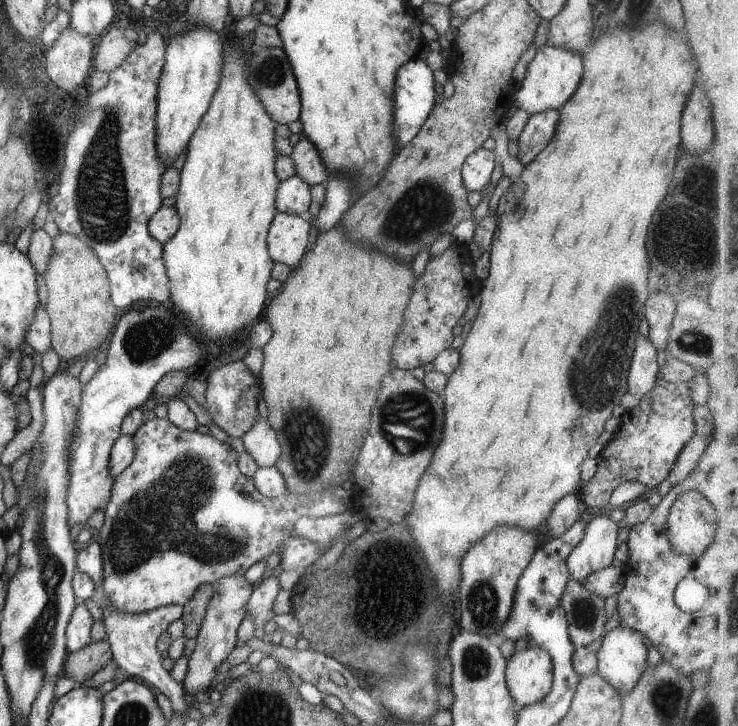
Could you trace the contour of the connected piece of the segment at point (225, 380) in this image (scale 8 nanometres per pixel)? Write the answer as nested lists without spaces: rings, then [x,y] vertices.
[[[240,360],[231,361],[213,369],[207,375],[205,384],[205,410],[212,422],[229,436],[241,438],[256,420],[257,397],[260,391],[259,380],[252,375]]]

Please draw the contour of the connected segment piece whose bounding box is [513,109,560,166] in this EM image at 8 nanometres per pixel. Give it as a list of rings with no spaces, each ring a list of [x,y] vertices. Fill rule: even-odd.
[[[557,109],[540,111],[529,116],[521,133],[516,137],[518,143],[517,159],[522,166],[529,164],[539,152],[545,148],[555,133],[555,122],[558,122],[560,113]]]

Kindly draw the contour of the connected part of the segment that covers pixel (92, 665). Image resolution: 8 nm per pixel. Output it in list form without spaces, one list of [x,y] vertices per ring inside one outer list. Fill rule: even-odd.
[[[105,639],[88,643],[76,652],[68,652],[61,674],[63,677],[71,678],[73,683],[79,686],[85,684],[111,658],[110,647]]]

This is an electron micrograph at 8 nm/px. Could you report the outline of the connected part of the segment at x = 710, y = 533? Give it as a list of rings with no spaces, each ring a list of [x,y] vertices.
[[[684,491],[671,504],[665,525],[670,546],[683,556],[689,555],[695,558],[697,554],[705,552],[711,544],[711,540],[714,540],[721,524],[717,510],[713,509],[713,506],[701,494],[694,491]]]

